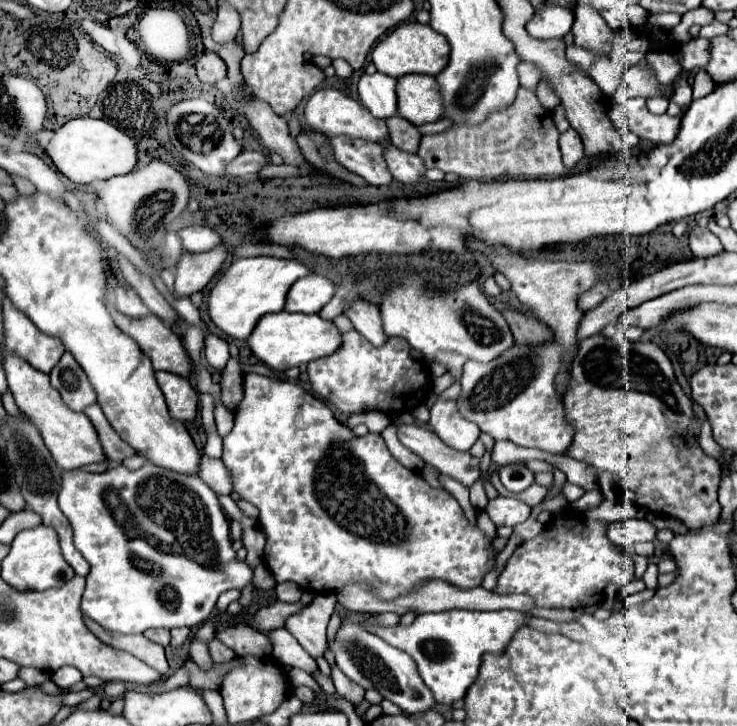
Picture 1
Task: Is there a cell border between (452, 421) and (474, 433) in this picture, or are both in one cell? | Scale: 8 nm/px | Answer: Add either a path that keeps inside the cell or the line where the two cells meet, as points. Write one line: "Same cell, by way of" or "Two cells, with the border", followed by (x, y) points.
Same cell, by way of (465, 428)

